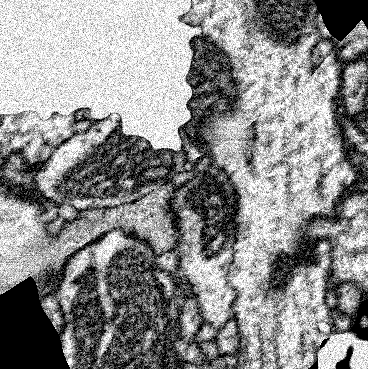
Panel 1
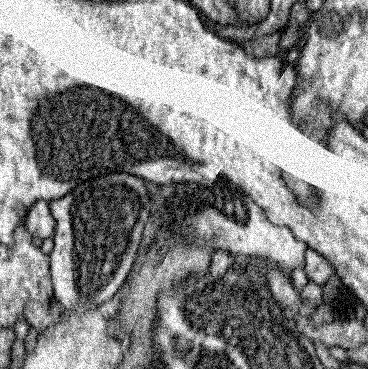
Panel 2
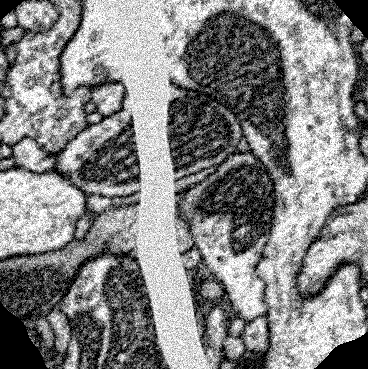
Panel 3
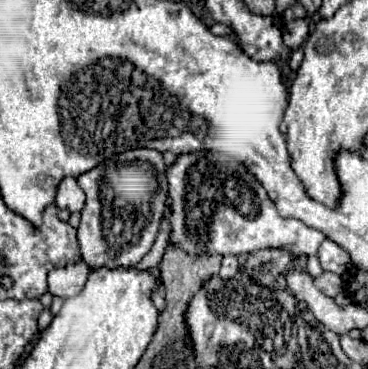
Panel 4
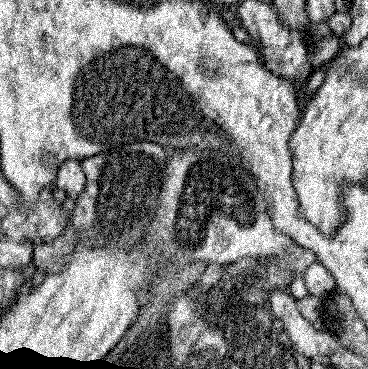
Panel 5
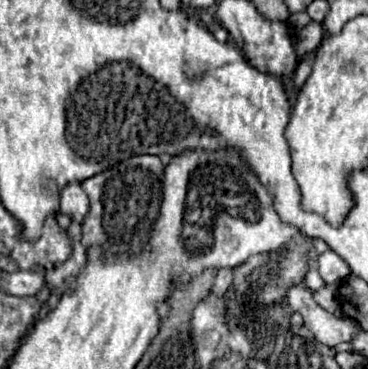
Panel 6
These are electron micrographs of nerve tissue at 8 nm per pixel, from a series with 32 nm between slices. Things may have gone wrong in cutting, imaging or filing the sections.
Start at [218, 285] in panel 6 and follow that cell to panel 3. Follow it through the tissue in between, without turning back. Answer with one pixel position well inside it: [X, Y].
[190, 260]

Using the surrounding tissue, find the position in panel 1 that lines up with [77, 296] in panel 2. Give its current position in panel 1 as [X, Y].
[60, 181]

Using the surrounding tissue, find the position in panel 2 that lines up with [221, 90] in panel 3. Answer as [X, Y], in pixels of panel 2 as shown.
[94, 166]

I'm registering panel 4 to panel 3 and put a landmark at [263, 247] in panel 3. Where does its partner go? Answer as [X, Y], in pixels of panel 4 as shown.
[268, 200]

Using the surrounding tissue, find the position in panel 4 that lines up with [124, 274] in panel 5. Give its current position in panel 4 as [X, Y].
[140, 283]

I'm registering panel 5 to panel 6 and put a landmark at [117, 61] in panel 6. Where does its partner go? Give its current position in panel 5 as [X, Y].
[133, 46]

